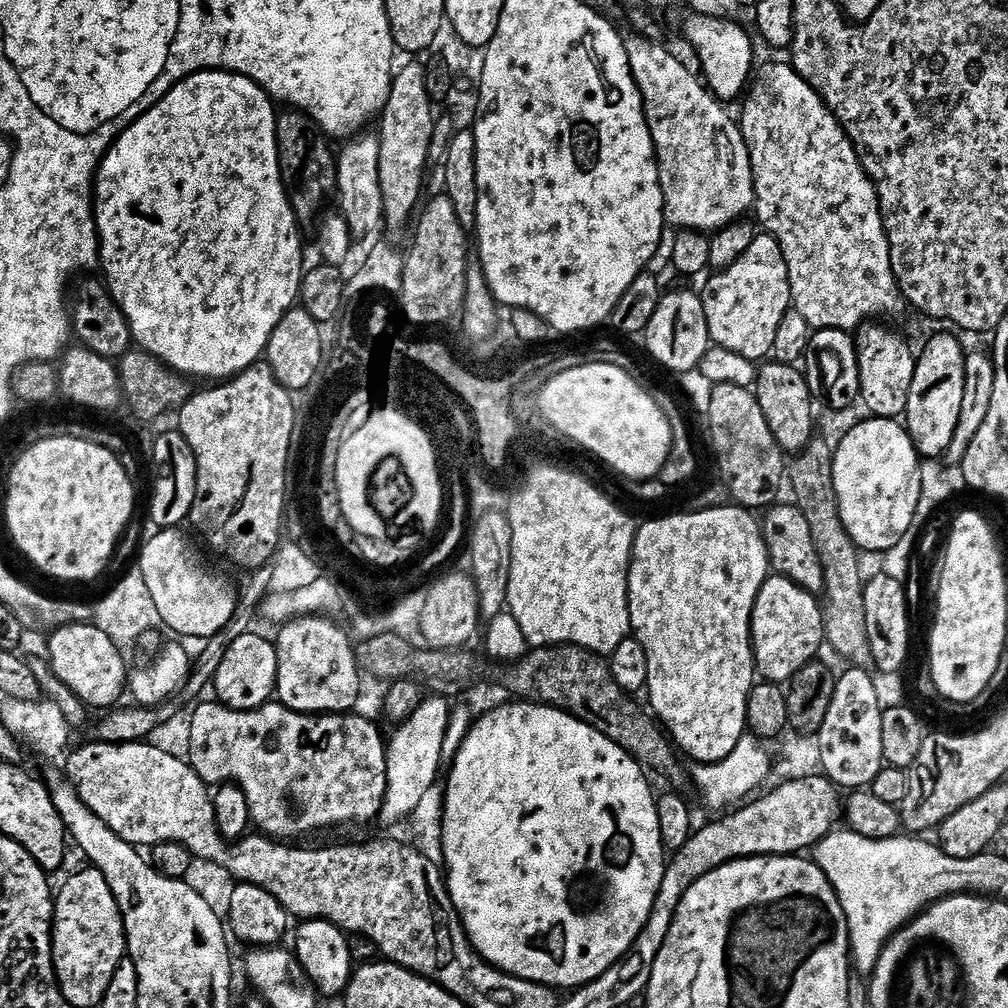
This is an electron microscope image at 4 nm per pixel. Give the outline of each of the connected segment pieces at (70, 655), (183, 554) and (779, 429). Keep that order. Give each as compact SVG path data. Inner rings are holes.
M68 622L56 628L47 639L48 638L48 651L46 651L46 656L51 663L54 674L73 691L73 694L76 695L78 699L83 700L89 709L111 709L113 707L111 704L114 703L123 692L125 695L126 685L129 683L128 668L124 665L125 653L118 646L114 646L114 642L110 642L110 638L101 628L97 628L95 623L73 624L73 622Z
M165 528L157 531L157 536L148 540L148 545L140 552L140 577L146 582L150 596L154 598L154 606L158 606L161 625L180 636L197 636L200 642L218 634L232 618L237 604L238 588L235 583L223 580L212 572L207 572L200 565L200 552L176 528Z
M764 362L759 365L754 391L778 446L784 449L785 453L799 454L814 439L812 432L814 392L808 383L807 375L799 367L790 364Z

